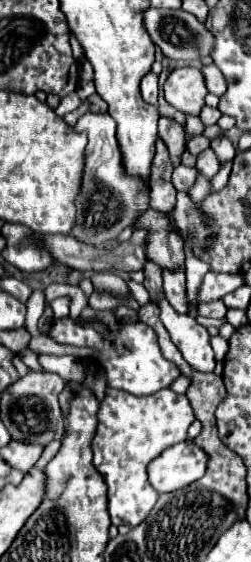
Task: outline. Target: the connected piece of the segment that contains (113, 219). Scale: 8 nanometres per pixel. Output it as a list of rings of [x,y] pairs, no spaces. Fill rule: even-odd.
[[[85,113],[77,121],[75,131],[87,131],[89,143],[85,149],[85,173],[81,195],[77,197],[77,221],[73,237],[81,243],[103,245],[107,239],[115,239],[149,207],[149,195],[141,179],[129,177],[123,171],[121,153],[115,139],[115,121],[111,115]]]

